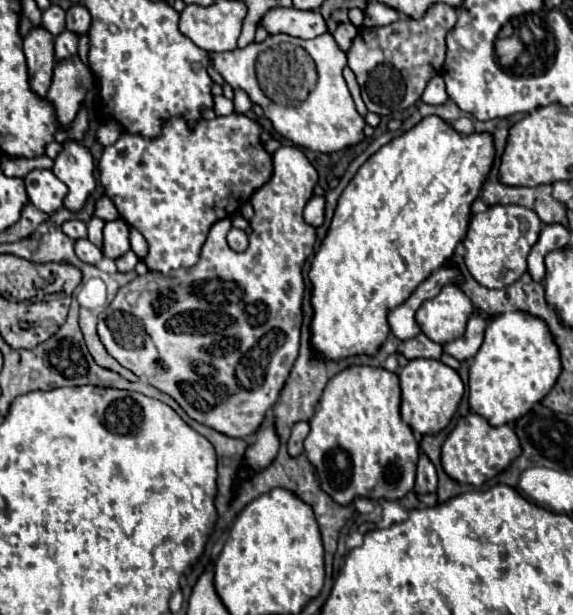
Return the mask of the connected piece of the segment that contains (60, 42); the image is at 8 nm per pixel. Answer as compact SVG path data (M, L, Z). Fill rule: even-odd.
M65 29L59 37L55 37L55 59L61 61L67 57L73 57L77 53L77 43L79 43L79 37Z

